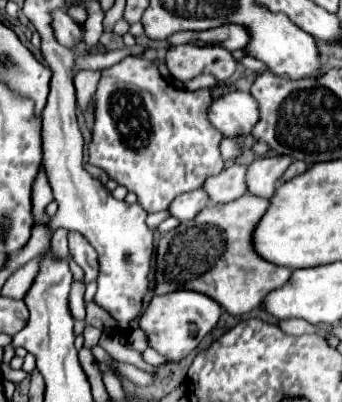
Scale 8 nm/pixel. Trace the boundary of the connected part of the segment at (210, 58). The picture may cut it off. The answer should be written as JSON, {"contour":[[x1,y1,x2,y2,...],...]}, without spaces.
{"contour":[[211,44,171,46,167,50,165,62,171,76,179,82,187,82,199,74,211,74,219,84,223,84,237,70,237,62,233,54,223,46,211,46]]}

